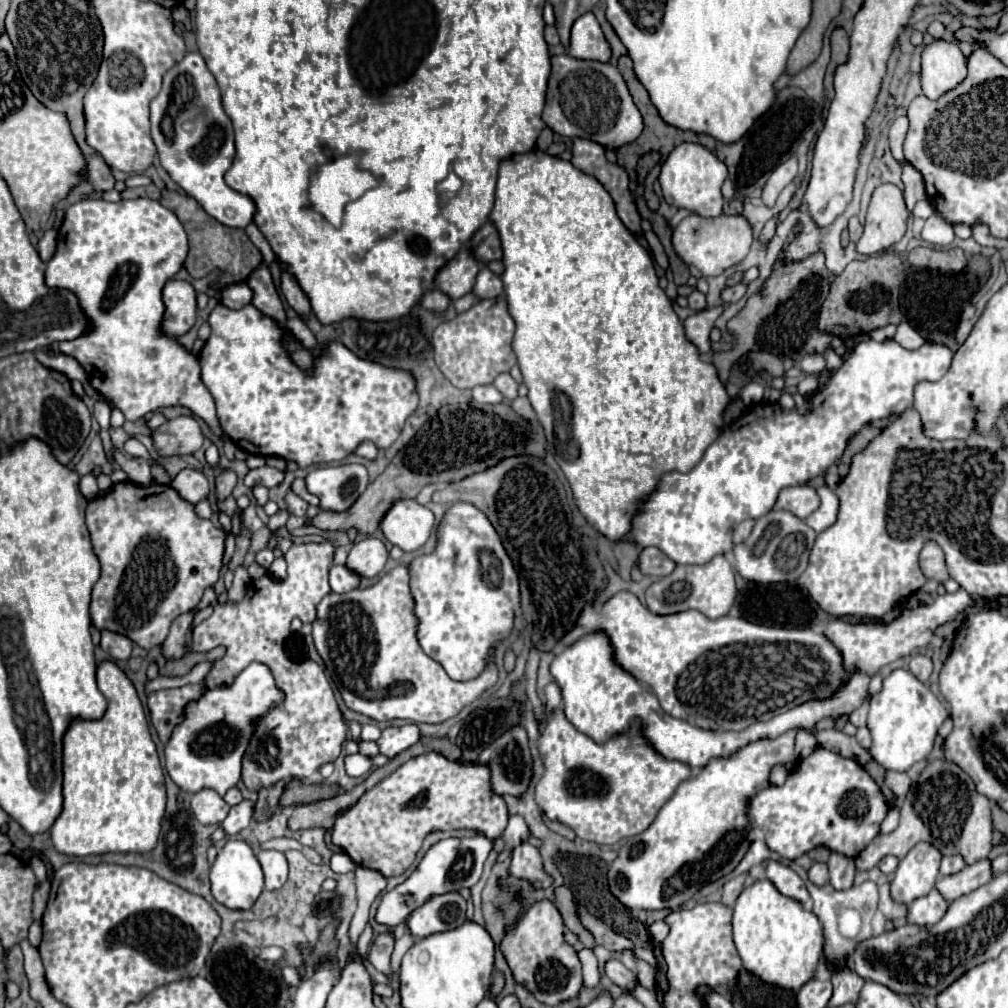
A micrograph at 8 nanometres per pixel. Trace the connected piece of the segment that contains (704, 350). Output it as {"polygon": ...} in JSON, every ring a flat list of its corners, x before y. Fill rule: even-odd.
{"polygon":[[721,306,715,308,707,308,707,310,699,310,693,312,689,318,685,318,683,326,685,326,685,334,687,338,699,348,701,354,709,356,711,354,711,340,709,340,709,332,715,326,717,316,723,312]]}

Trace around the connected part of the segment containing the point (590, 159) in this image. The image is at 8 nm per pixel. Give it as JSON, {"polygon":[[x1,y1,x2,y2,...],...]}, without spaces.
{"polygon":[[575,140,573,142,573,158,571,164,579,168,581,172,597,178,597,182,603,184,603,188,611,194,617,216,621,222,631,230,637,232,641,230,641,216,635,208,631,190,629,190,629,176,623,166,613,164,605,158,605,148,597,142,591,140]]}

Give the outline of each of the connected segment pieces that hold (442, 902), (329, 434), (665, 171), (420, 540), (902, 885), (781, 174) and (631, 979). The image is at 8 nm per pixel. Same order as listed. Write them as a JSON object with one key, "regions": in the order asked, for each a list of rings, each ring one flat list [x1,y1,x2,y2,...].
{"regions":[[[457,892,441,894,431,898,419,910,415,910,407,920,407,928,415,938,427,938,429,934,455,930,467,920,465,910,467,904,461,894]],[[217,304,209,314,209,324,211,336,199,354,201,380,215,398,223,430,241,450,261,456,275,454,287,462,297,462,299,468,329,464,345,458,365,440,371,440,377,448,389,448,399,438,405,420,417,408,419,398,409,372,361,360,339,342,333,342,329,354,317,360,317,370,307,376,291,362,281,346,283,330,251,304,241,310]],[[679,144,663,162,659,174,663,198,667,204,691,210,705,218,713,218,721,214,721,206,723,206,721,184,725,178,727,178,725,164,719,162,719,158,713,152,705,150,699,144]],[[397,500,381,518,383,536,403,552,421,548,435,524,433,512,415,500]],[[925,842,915,844,897,866,891,880,891,898,899,904,909,904,929,894,939,874,939,862,941,852,935,846]],[[791,156,787,162,779,164,771,172,771,176,769,176,769,180,767,180,765,188,763,188,763,196,761,196,767,206,775,206,775,200,777,200,779,192,785,188,785,184,793,182,793,178,797,176,797,168,799,168,797,156]],[[609,960,603,970,617,986,621,986,625,990,629,990,635,984,635,974,631,970,627,970,619,960]]]}

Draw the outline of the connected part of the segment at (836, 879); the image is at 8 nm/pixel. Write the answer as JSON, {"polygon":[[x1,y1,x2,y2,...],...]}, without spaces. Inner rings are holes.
{"polygon":[[833,852,827,866,829,866,829,882,835,890,849,890,853,886,853,876,857,870,853,858,845,858,843,854]]}

